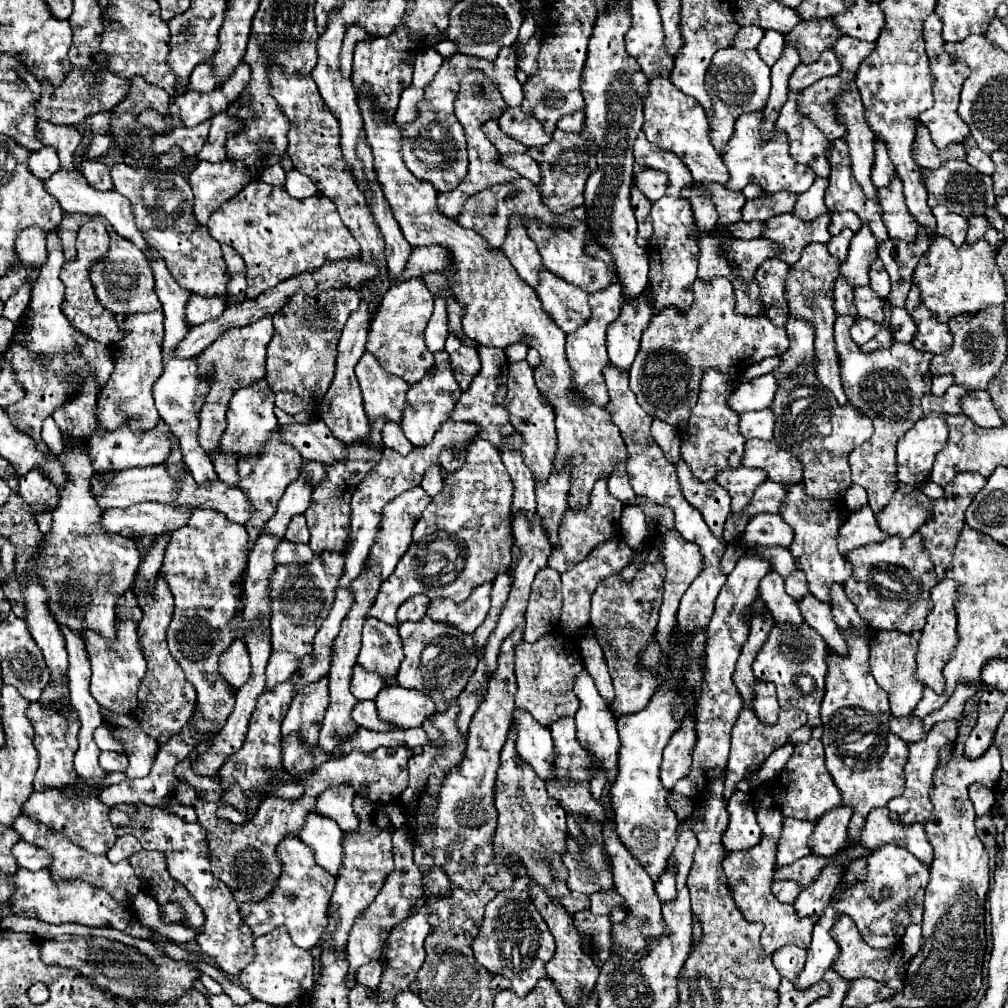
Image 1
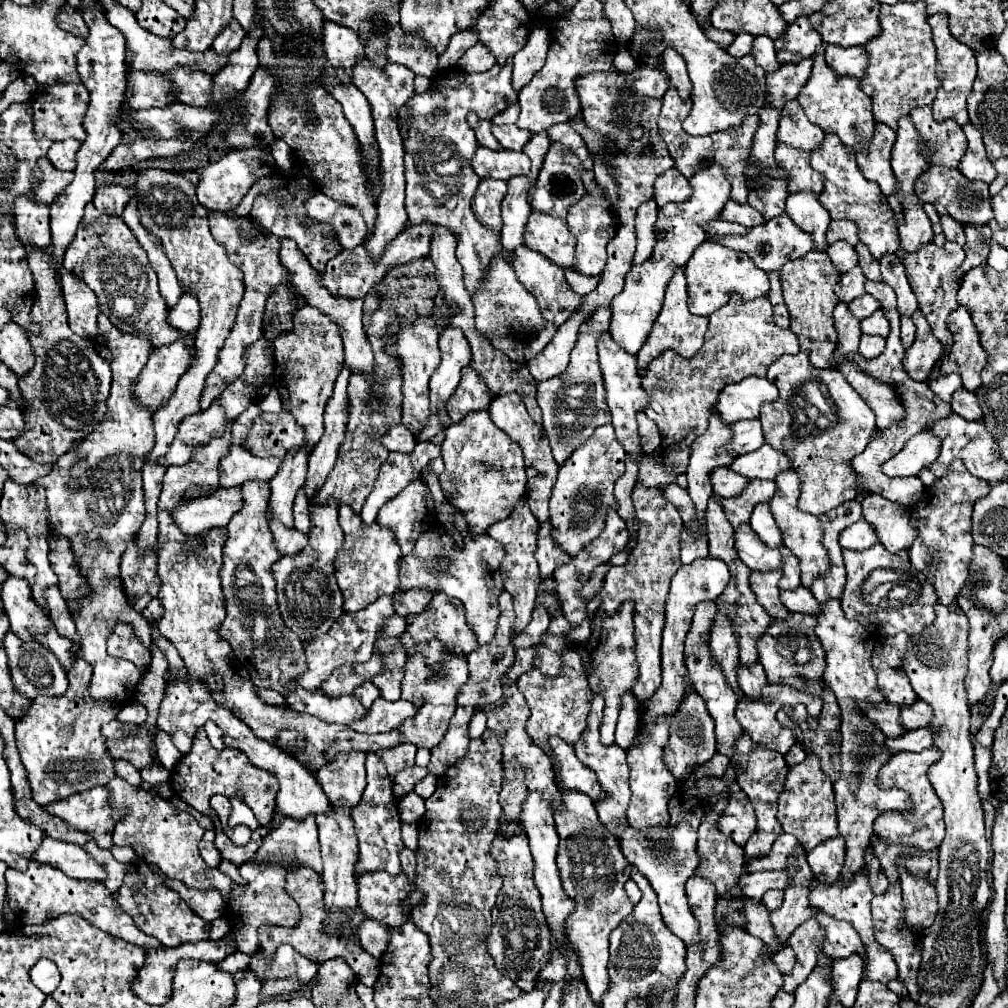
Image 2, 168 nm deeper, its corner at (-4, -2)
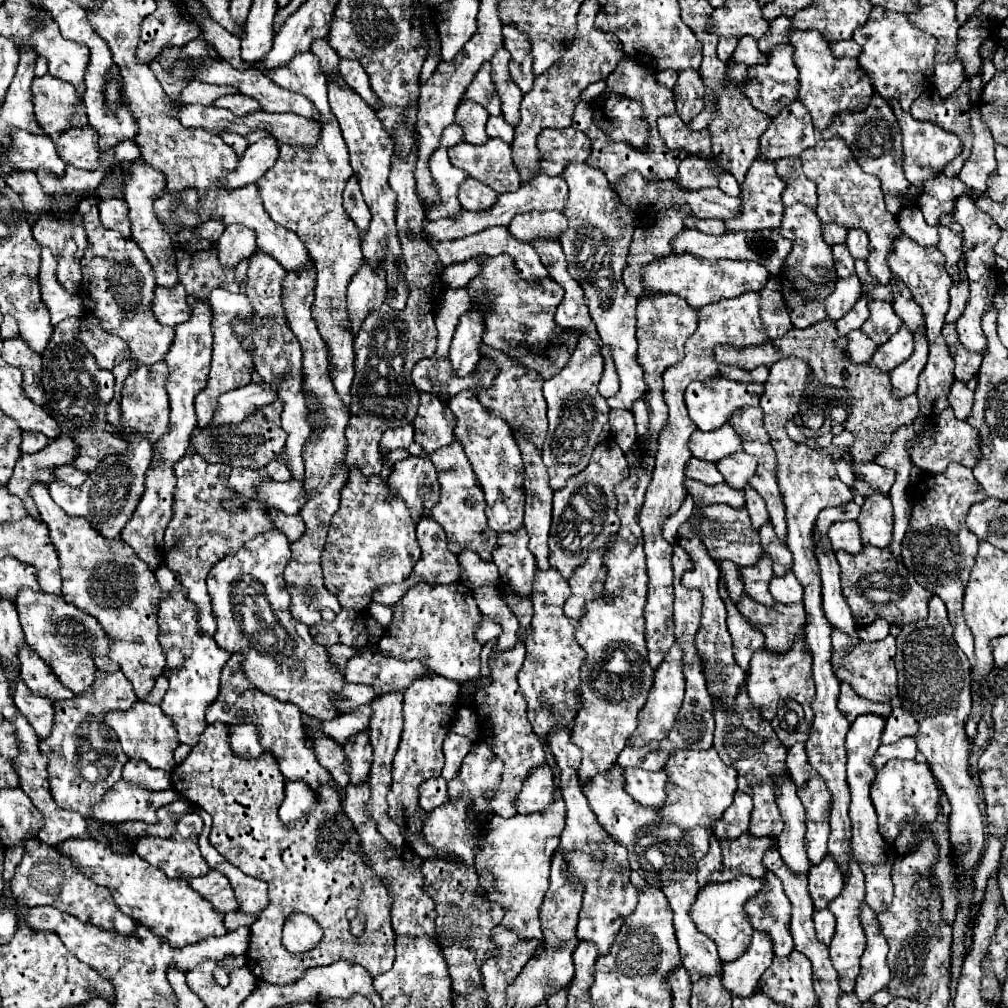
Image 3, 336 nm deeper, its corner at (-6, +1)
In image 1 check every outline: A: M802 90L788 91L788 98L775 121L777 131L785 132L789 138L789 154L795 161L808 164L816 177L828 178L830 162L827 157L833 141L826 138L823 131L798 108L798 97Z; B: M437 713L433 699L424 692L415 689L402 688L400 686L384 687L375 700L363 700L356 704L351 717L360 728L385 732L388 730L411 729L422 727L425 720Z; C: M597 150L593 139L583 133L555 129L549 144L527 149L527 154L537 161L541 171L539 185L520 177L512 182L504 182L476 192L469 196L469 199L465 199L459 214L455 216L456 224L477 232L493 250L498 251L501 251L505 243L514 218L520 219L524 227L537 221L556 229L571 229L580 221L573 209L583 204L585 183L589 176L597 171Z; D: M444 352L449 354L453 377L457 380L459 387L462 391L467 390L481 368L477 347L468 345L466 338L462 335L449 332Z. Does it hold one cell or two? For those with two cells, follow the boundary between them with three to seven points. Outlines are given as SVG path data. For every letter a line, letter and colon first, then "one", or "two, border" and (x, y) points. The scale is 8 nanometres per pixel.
A: one
B: two, border (374, 700), (380, 717), (397, 727)
C: two, border (538, 185), (542, 201), (551, 210), (564, 212), (572, 209)
D: one

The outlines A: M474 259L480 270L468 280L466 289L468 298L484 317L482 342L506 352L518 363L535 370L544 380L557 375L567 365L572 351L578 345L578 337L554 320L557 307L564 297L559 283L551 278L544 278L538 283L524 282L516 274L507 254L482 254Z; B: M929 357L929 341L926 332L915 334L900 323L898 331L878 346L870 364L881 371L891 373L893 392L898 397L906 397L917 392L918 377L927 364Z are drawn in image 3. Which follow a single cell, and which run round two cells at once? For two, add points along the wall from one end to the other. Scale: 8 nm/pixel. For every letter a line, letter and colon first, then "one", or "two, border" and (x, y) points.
A: one
B: two, border (914, 334), (913, 349), (910, 354), (905, 360), (889, 371)

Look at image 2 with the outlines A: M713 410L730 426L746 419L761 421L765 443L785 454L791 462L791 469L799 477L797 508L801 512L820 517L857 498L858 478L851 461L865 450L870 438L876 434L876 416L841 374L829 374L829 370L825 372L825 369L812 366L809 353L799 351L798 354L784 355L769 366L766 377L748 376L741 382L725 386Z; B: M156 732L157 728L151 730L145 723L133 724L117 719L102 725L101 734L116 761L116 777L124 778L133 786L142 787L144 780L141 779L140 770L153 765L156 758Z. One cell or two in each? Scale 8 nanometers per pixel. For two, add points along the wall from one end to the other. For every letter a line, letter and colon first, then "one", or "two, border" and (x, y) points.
A: two, border (766, 377), (776, 388), (777, 396), (775, 399), (766, 400), (760, 406), (758, 418)
B: two, border (115, 760), (124, 759), (129, 761), (139, 770)

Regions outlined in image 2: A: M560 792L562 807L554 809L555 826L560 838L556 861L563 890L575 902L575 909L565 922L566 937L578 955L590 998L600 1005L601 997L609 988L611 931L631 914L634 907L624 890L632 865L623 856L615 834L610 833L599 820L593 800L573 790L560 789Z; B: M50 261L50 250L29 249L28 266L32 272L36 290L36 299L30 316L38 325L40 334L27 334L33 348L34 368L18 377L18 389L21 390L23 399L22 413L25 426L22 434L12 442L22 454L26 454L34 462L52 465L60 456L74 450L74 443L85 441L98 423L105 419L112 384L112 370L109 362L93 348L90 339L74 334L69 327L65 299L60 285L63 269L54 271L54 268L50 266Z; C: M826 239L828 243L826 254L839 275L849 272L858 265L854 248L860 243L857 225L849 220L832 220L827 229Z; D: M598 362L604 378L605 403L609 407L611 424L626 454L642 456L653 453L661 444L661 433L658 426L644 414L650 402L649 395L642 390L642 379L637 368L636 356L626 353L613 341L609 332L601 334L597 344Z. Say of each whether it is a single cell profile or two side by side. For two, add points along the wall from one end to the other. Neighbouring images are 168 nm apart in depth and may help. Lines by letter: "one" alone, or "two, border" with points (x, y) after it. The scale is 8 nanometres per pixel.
A: one
B: one
C: two, border (828, 244), (841, 240), (854, 246)
D: two, border (643, 411), (639, 412), (635, 417), (639, 434), (639, 445), (643, 453)

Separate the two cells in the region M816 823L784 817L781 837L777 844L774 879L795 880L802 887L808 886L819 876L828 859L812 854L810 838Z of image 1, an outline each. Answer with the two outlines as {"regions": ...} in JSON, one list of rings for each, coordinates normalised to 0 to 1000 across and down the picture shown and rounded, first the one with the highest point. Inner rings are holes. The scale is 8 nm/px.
{"regions":[[[[786,810],[778,811],[775,830],[771,837],[770,860],[787,857],[806,847],[804,831],[810,816],[792,813]]],[[[802,847],[787,857],[778,860],[770,860],[768,872],[789,873],[796,880],[802,879],[807,872],[813,869],[815,860],[821,856],[821,852],[809,847]]]]}

